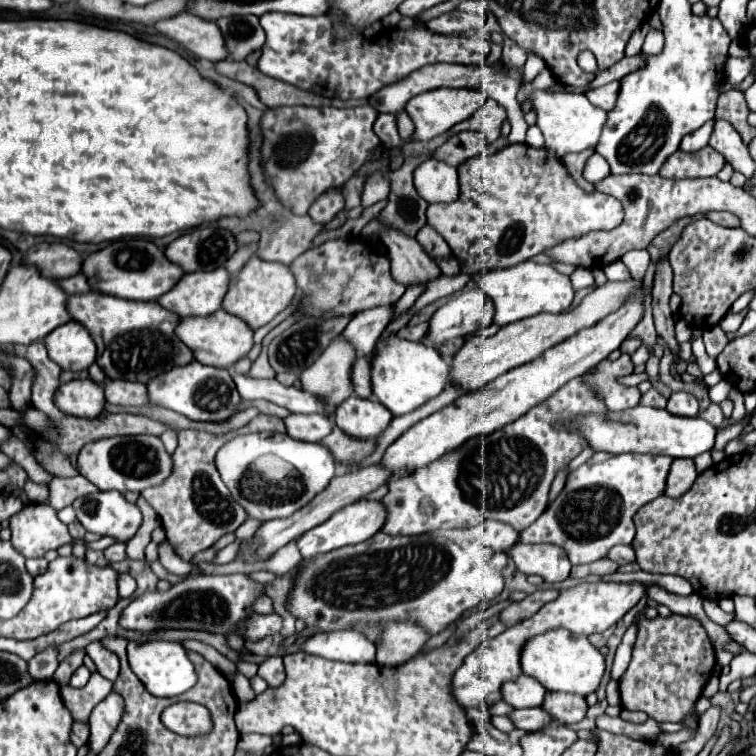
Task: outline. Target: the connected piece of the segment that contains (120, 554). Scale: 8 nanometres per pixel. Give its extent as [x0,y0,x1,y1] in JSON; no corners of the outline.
[105,542,127,562]

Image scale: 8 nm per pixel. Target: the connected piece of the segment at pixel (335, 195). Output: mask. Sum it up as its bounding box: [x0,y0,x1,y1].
[307,190,345,224]

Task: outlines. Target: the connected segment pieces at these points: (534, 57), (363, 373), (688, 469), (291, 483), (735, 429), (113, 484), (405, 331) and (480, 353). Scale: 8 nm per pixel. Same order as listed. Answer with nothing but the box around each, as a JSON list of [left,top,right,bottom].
[[523,50,547,80],[353,352,375,398],[665,458,697,498],[217,434,335,520],[713,420,747,451],[77,436,173,494],[399,324,427,342],[451,280,641,390]]

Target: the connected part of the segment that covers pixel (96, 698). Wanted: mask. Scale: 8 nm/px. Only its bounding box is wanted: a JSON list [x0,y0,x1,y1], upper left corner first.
[61,674,113,720]

